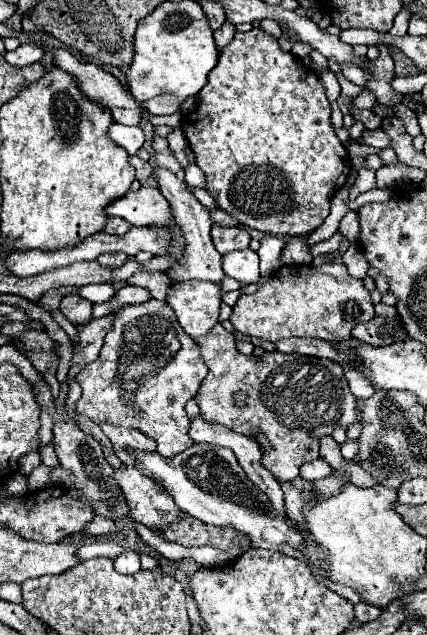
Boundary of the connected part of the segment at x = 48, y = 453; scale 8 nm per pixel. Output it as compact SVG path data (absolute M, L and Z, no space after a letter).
M51 440L47 446L39 448L39 454L41 454L41 460L43 460L45 466L55 466L55 464L59 464L59 462L57 462L57 456L55 456L55 450L53 450L53 440Z

